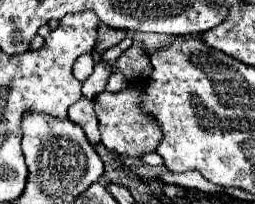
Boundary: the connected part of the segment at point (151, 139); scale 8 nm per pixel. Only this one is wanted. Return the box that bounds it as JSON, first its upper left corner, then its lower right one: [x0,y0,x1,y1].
[94,84,160,158]

